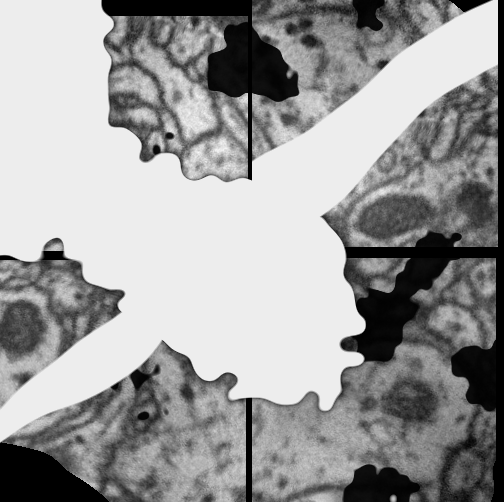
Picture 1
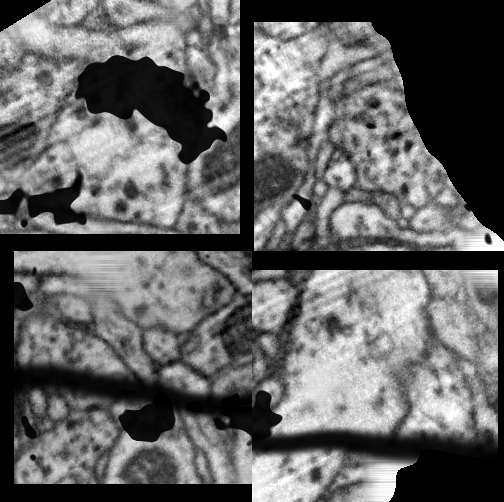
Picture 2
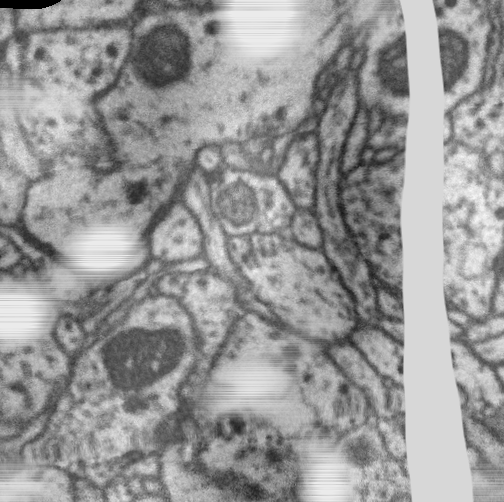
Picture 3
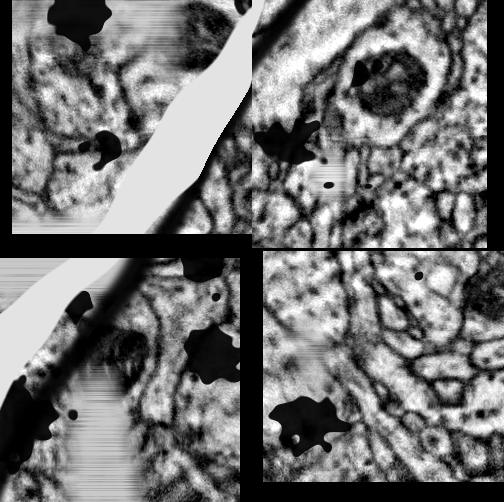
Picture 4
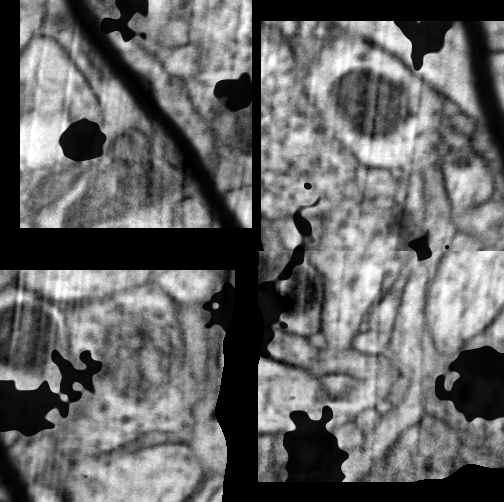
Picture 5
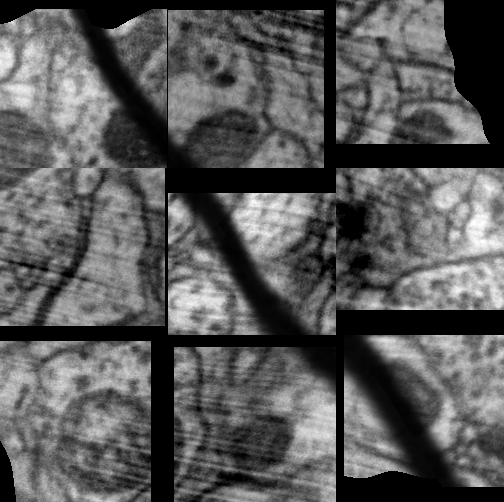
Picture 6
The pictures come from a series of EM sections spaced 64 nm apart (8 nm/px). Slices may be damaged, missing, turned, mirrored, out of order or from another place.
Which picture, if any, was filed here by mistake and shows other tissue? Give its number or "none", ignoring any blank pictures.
none

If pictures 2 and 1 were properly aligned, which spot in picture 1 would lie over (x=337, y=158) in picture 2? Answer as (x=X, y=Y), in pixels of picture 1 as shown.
(x=489, y=270)

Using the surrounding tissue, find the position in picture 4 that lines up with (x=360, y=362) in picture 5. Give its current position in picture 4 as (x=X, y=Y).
(x=419, y=368)

